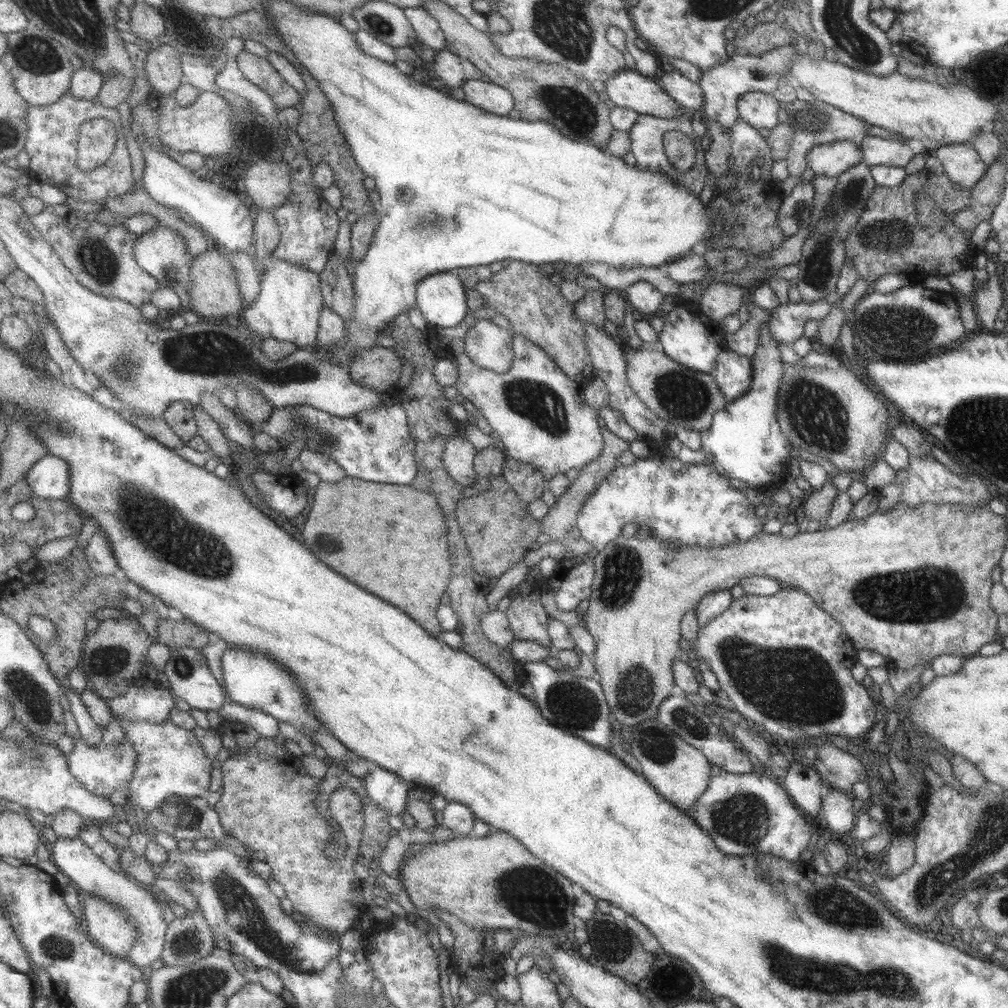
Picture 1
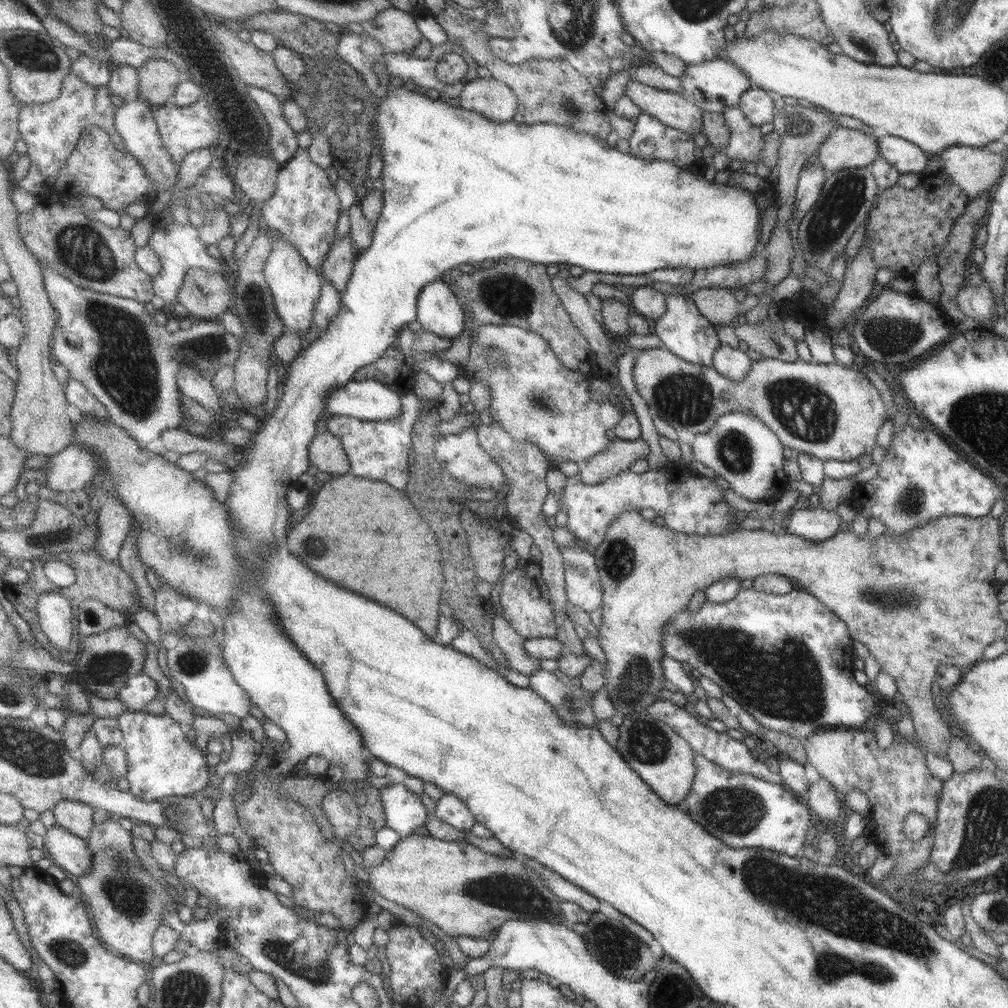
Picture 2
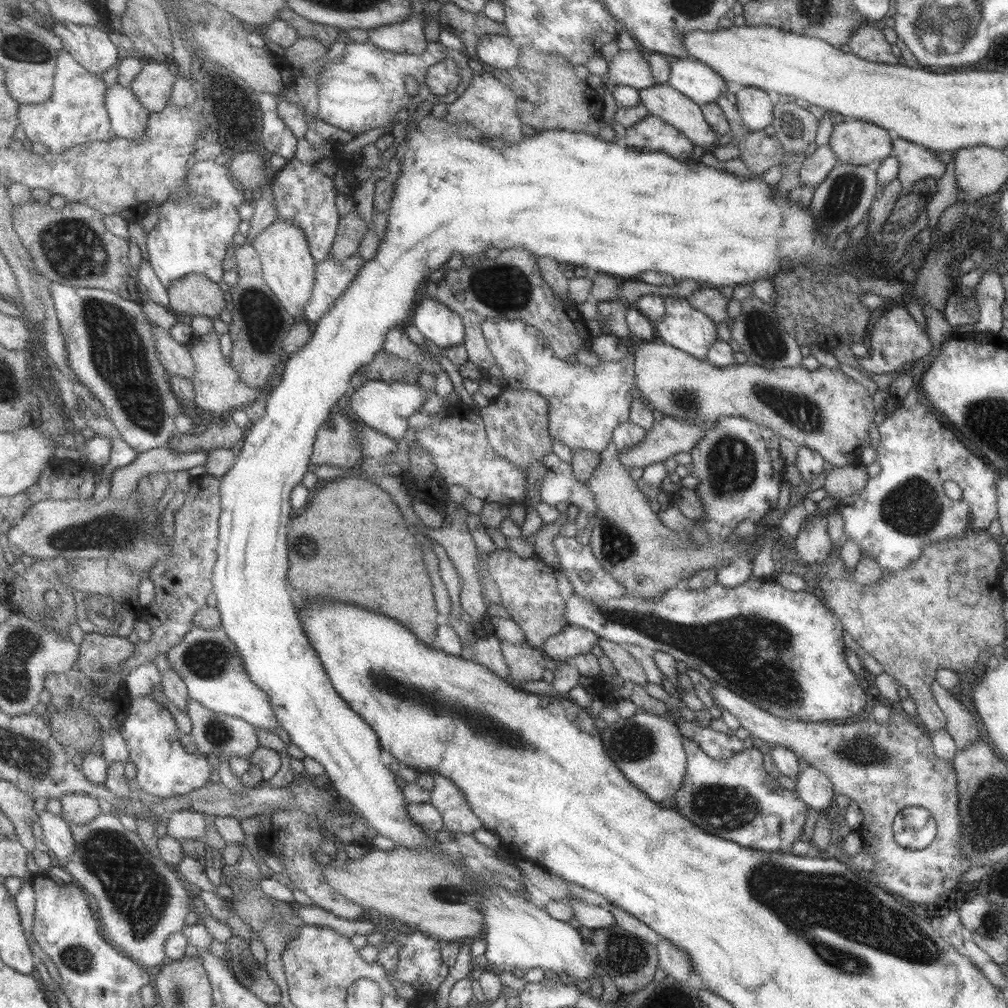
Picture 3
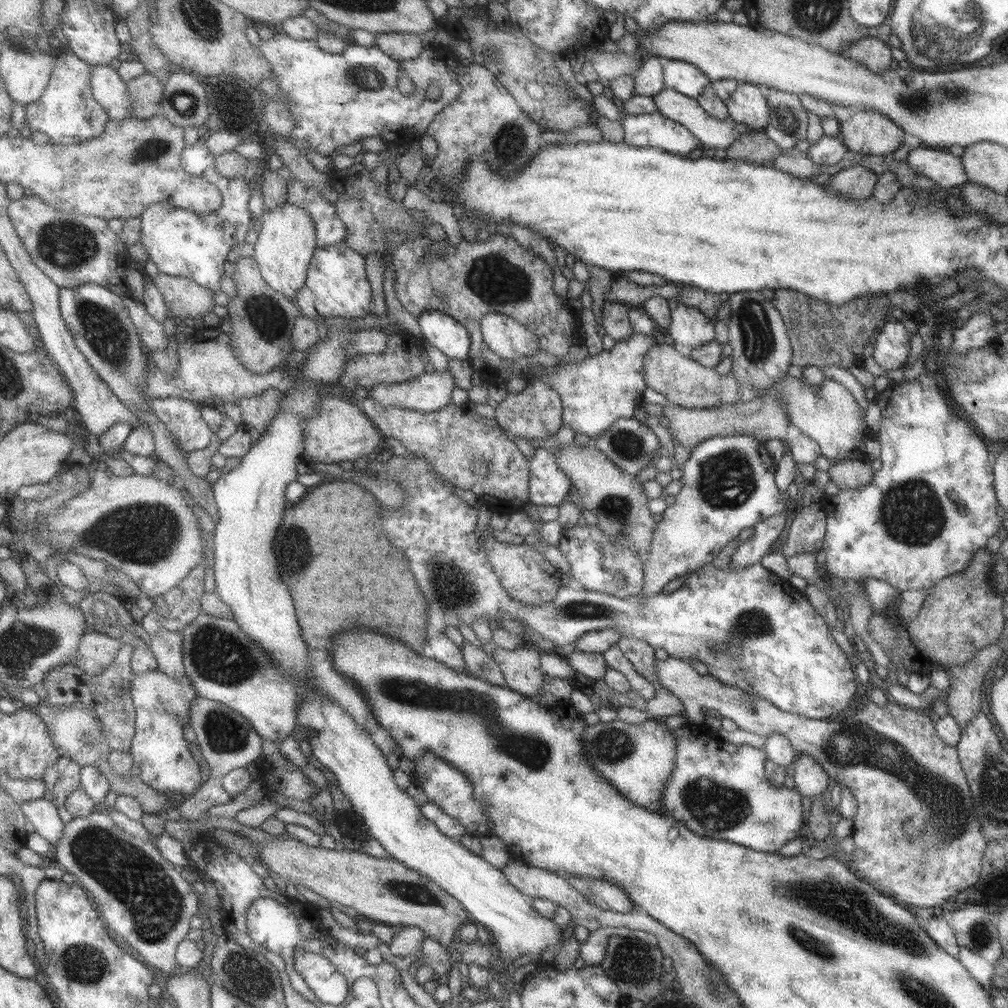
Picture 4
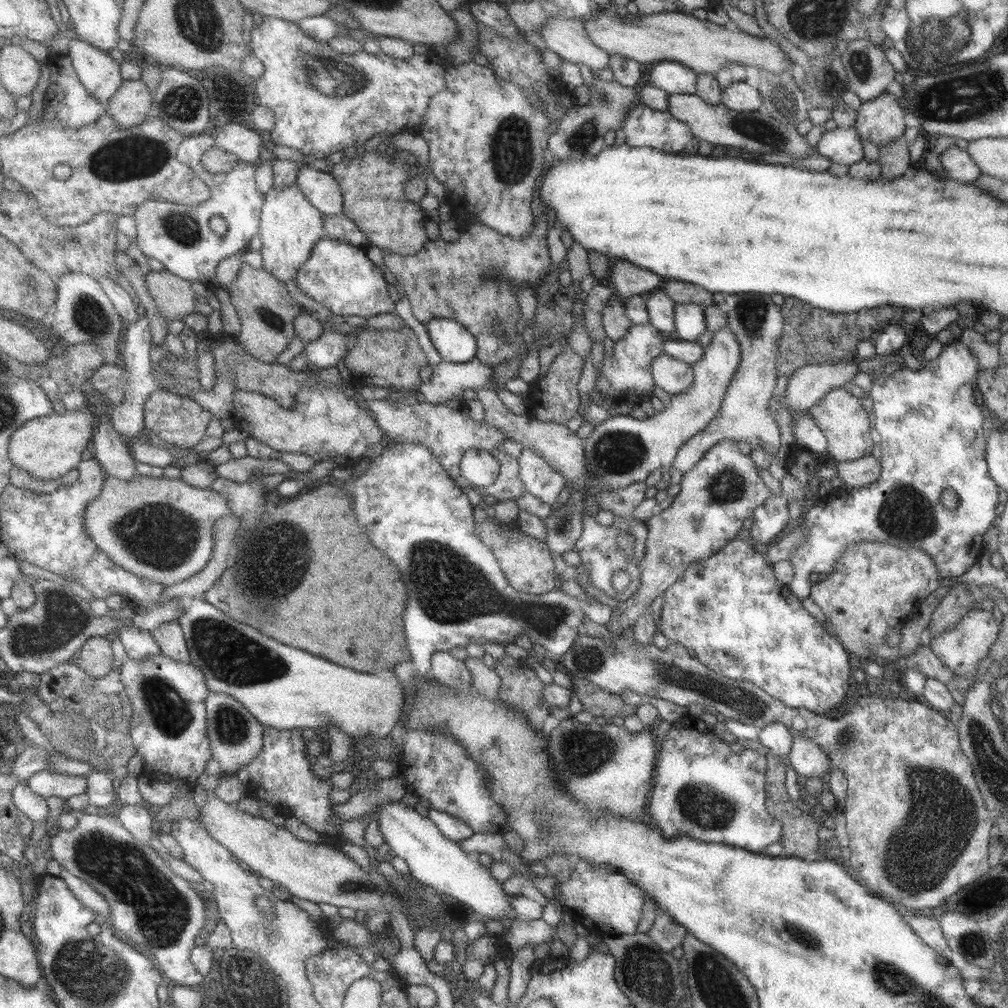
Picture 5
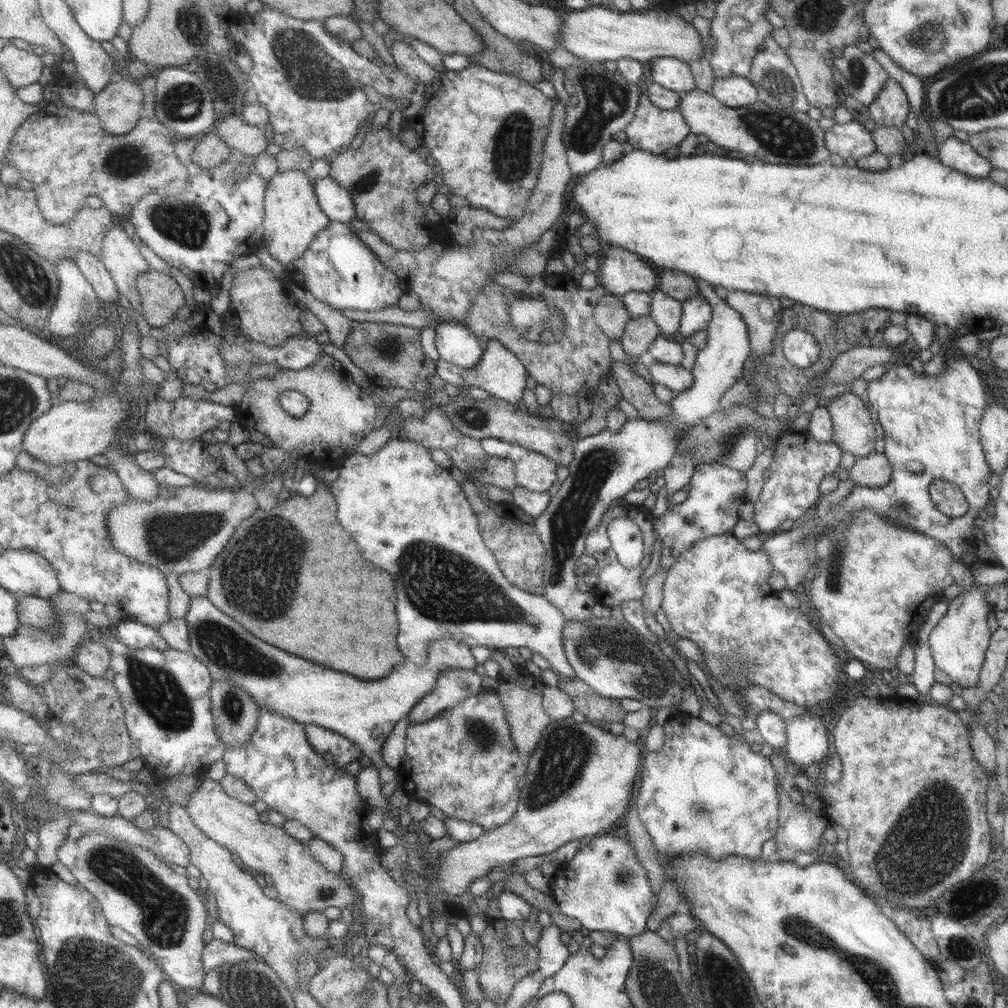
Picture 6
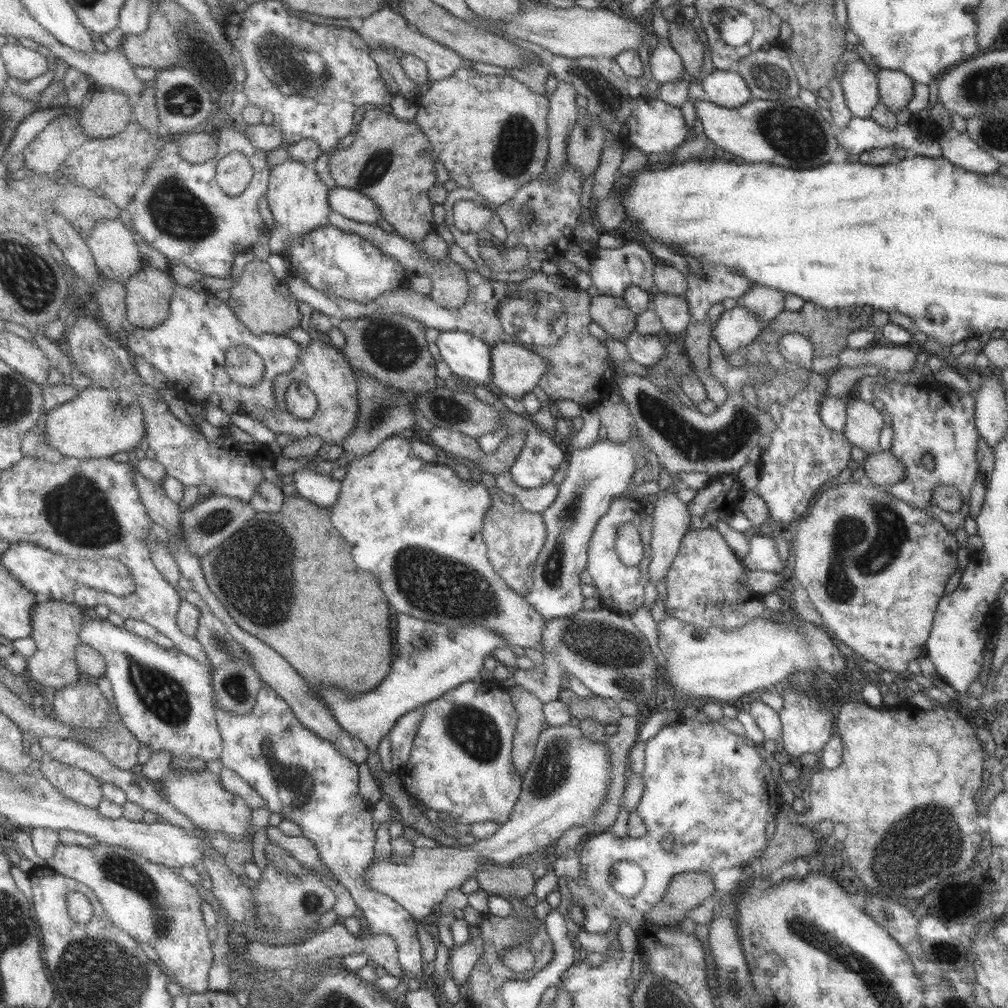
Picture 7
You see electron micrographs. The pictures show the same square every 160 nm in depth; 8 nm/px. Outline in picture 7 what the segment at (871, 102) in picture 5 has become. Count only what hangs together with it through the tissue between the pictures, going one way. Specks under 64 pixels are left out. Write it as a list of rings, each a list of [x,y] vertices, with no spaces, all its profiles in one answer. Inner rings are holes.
[[[879,68],[876,77],[878,80],[878,100],[887,110],[897,114],[905,108],[912,97],[914,81],[899,70]]]

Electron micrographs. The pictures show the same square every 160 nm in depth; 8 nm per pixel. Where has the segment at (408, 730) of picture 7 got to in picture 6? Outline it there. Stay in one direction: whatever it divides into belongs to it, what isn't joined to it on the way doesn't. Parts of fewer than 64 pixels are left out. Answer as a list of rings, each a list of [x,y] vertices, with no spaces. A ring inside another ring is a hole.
[[[449,668],[439,674],[439,681],[434,689],[413,708],[409,726],[431,720],[446,709],[465,701],[467,697],[479,695],[483,691],[483,677],[475,670]]]

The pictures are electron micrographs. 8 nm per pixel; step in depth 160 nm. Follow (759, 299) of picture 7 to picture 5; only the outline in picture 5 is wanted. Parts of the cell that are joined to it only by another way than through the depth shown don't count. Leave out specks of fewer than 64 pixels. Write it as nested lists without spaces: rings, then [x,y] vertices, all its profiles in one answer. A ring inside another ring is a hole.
[[[743,293],[725,295],[721,308],[726,313],[726,326],[738,342],[740,361],[735,372],[730,376],[718,413],[700,432],[679,447],[671,466],[679,470],[681,476],[702,457],[702,454],[705,454],[710,446],[721,440],[745,440],[745,442],[767,446],[764,452],[768,458],[775,454],[781,440],[778,424],[768,411],[778,377],[776,358],[778,340],[782,335],[784,323],[780,309],[767,295]]]

